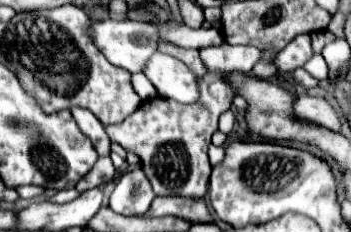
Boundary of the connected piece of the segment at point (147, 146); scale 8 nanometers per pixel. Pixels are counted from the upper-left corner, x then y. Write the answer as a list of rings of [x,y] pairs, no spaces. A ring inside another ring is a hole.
[[[227,42],[221,46],[201,48],[199,56],[207,72],[197,78],[199,100],[195,104],[181,104],[177,100],[155,96],[145,100],[121,124],[111,124],[105,128],[113,142],[139,156],[141,168],[157,196],[203,198],[207,194],[207,182],[211,174],[207,150],[211,146],[211,136],[217,132],[217,120],[221,112],[229,110],[233,98],[237,96],[237,90],[227,82],[227,76],[231,72],[251,74],[251,68],[263,58],[257,48],[231,46]]]

